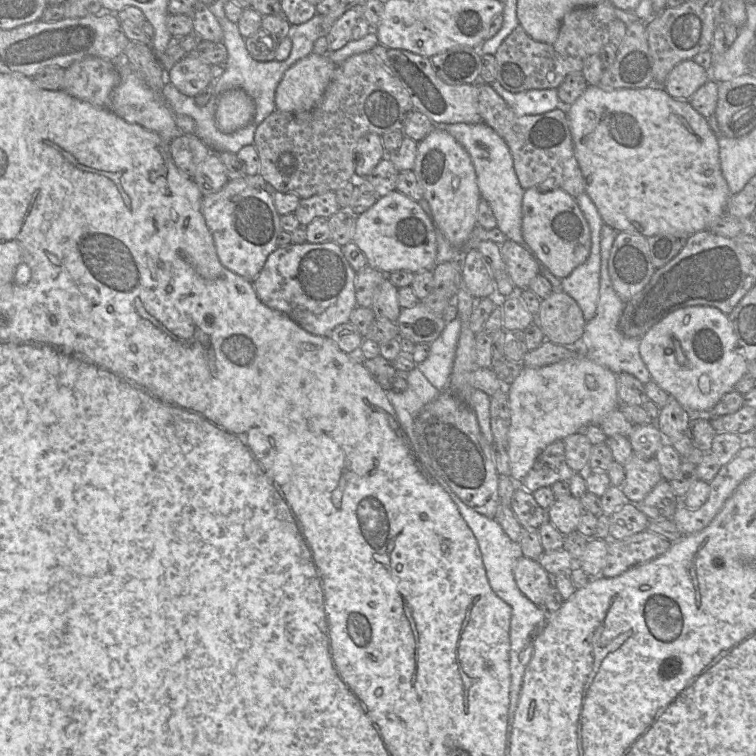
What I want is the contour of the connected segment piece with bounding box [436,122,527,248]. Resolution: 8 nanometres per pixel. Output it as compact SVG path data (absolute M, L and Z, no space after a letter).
M455 123L436 125L448 132L468 152L477 176L481 198L486 200L496 218L497 227L508 239L527 248L522 236L522 200L524 189L520 185L514 170L511 151L502 137L490 126L478 124Z

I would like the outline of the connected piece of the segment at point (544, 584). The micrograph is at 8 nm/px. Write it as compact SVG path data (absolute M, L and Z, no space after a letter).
M525 556L516 560L514 577L520 591L536 605L543 602L552 584L552 576L538 561Z

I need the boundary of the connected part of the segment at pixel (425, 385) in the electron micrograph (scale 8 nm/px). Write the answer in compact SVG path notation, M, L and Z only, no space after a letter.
M417 367L407 373L407 383L408 386L404 392L386 390L385 393L397 414L403 431L410 438L414 438L414 423L417 414L441 392Z

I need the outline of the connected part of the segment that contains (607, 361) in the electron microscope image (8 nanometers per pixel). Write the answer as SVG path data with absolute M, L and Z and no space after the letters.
M605 223L602 226L598 305L595 316L585 325L584 333L579 343L582 352L578 352L578 354L585 355L595 363L606 367L615 374L629 373L643 384L646 384L651 381L652 378L639 352L641 339L625 337L618 329L619 319L624 310L625 303L620 299L613 288L608 271L608 260L614 240L619 232L621 231L616 231Z

